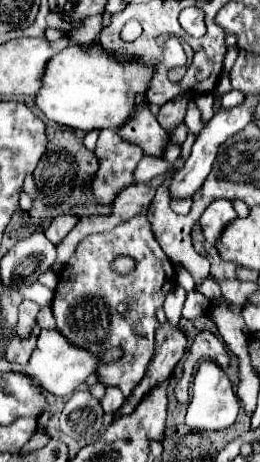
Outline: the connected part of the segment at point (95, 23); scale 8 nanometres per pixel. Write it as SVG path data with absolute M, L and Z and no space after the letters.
M90 16L84 20L82 28L70 28L68 36L70 36L70 42L78 42L82 44L84 48L88 48L90 44L94 44L98 40L98 34L102 30L102 16Z

